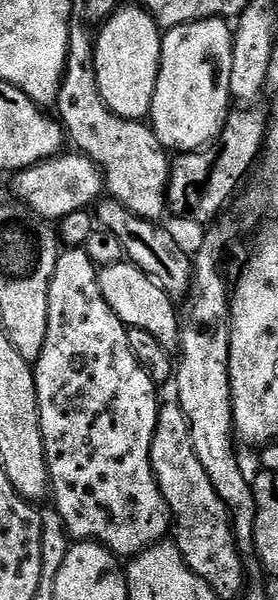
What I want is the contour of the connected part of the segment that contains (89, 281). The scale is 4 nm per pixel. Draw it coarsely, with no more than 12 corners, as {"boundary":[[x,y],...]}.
{"boundary":[[59,255],[33,365],[52,508],[119,558],[172,528],[159,389]]}

